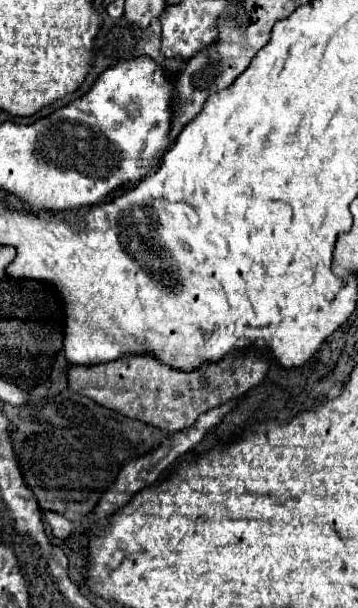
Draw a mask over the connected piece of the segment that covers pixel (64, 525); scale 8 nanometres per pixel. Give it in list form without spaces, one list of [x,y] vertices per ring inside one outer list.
[[[45,512],[45,520],[49,522],[51,532],[53,532],[55,538],[59,538],[59,540],[63,540],[63,542],[71,538],[71,534],[73,534],[73,530],[75,530],[75,526],[73,526],[71,520],[67,520],[65,516],[59,516],[59,514],[55,514],[55,512]]]

